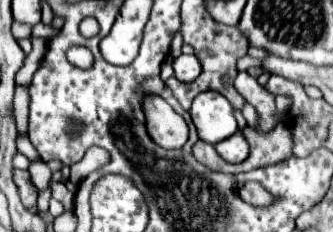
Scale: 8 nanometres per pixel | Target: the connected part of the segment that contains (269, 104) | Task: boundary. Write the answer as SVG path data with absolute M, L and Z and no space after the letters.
M246 71L238 72L236 80L234 80L234 86L236 86L236 90L246 98L246 102L252 104L252 106L258 110L258 114L260 114L260 130L262 130L262 132L268 132L268 130L274 126L272 116L274 116L274 110L276 110L272 94L268 94L268 92L256 82L256 78L247 74Z

